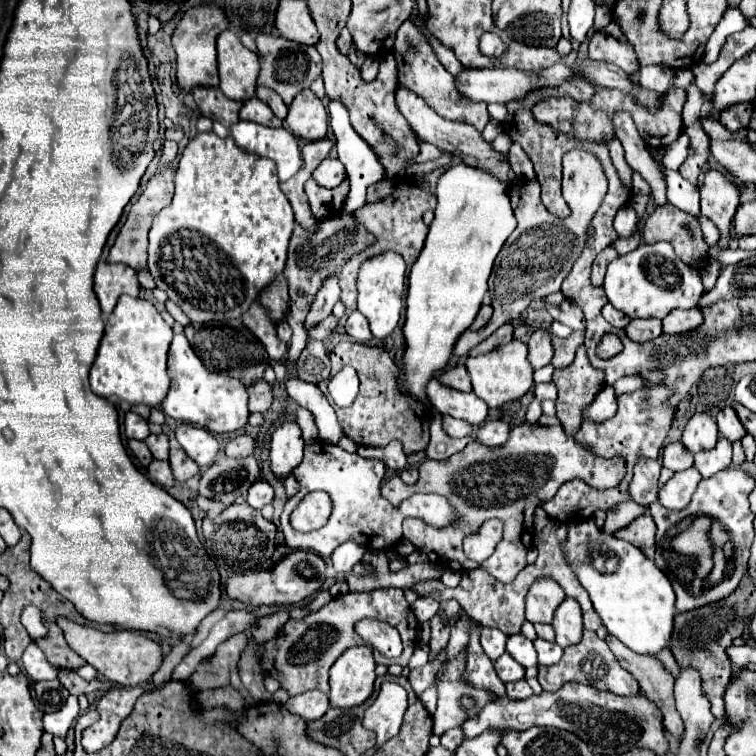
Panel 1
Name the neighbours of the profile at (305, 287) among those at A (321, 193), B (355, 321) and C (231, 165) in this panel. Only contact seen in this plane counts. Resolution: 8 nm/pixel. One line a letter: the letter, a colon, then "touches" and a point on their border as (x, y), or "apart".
A: touches (332, 216)
B: apart
C: touches (287, 251)

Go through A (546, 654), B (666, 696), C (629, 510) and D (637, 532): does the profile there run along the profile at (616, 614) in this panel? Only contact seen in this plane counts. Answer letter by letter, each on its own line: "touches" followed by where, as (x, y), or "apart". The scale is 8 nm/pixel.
A: apart
B: touches (628, 647)
C: touches (604, 533)
D: touches (633, 545)

